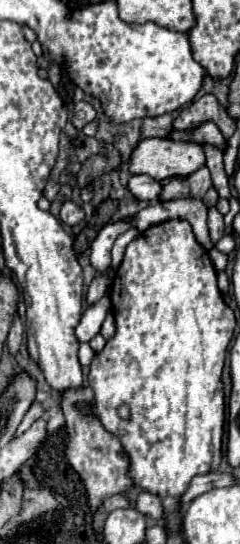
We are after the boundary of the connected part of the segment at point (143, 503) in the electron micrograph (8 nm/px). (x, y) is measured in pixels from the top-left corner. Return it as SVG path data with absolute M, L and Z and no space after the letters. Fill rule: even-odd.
M140 494L138 496L138 502L136 502L136 510L142 512L144 516L152 516L156 520L164 518L164 506L162 506L162 498L160 496L154 496L154 494Z

